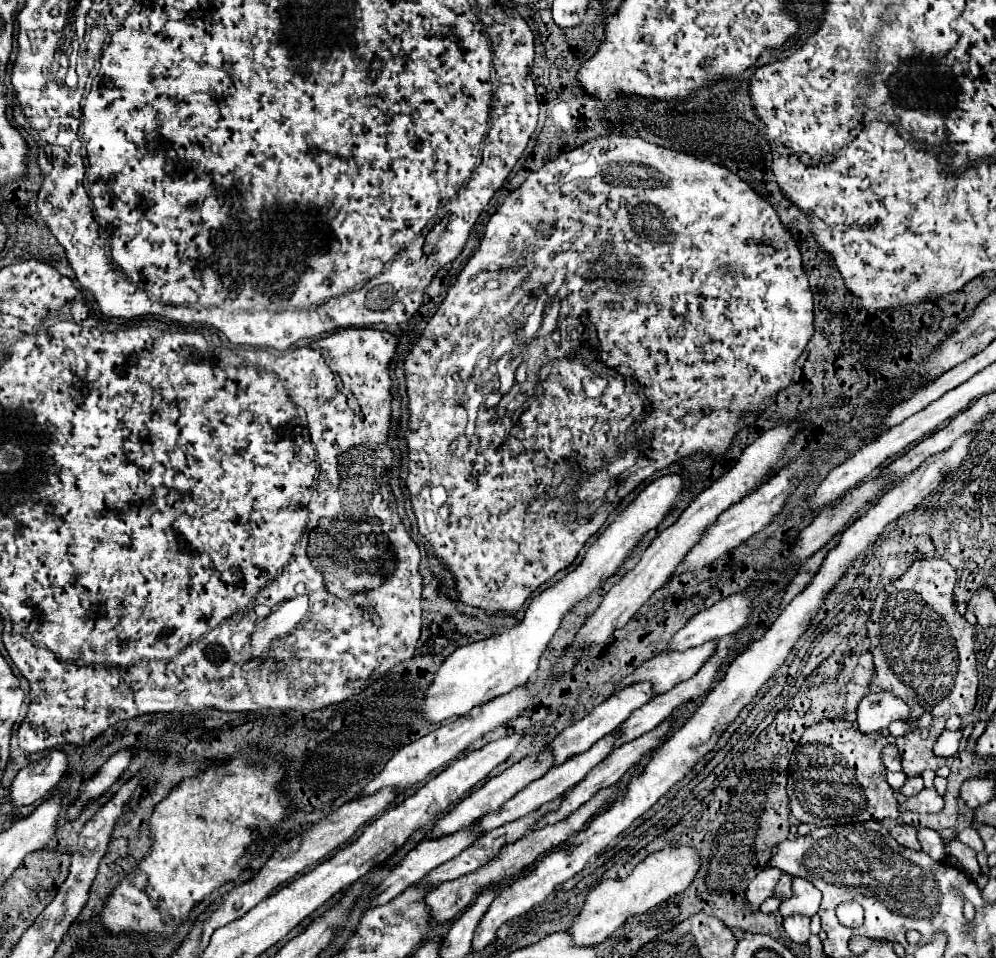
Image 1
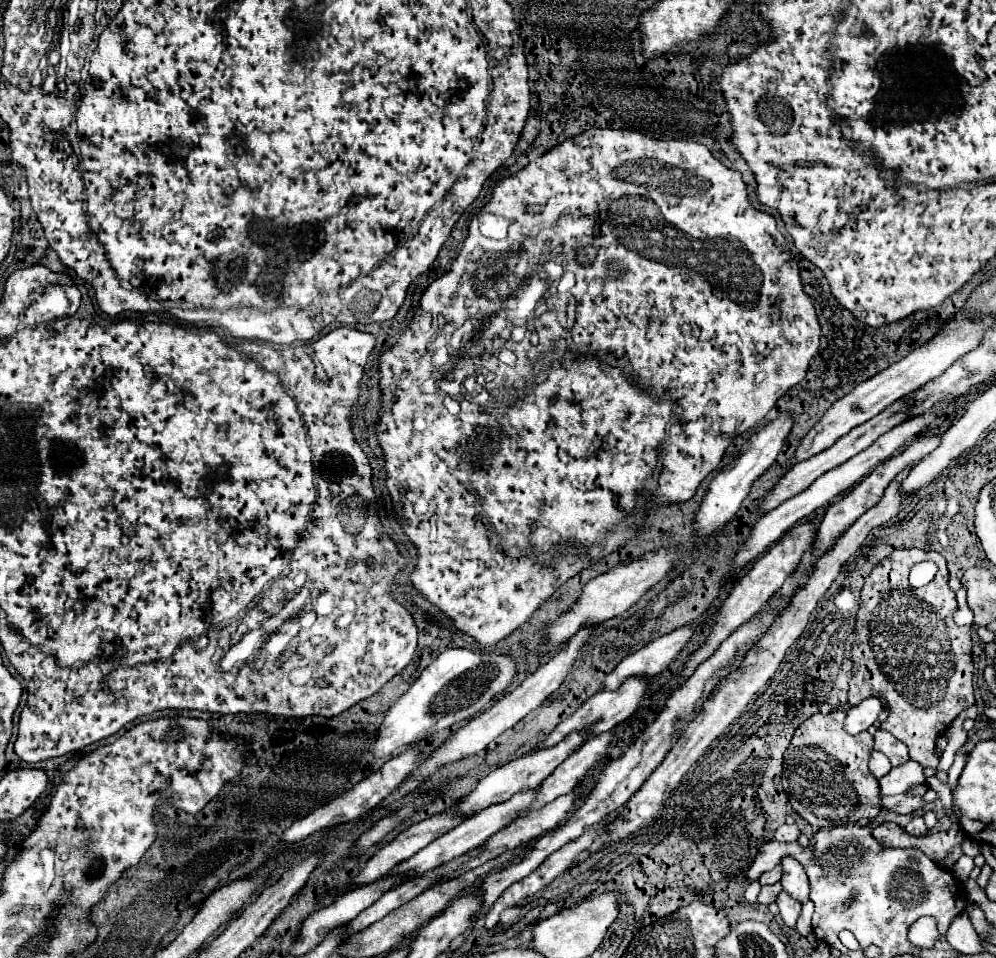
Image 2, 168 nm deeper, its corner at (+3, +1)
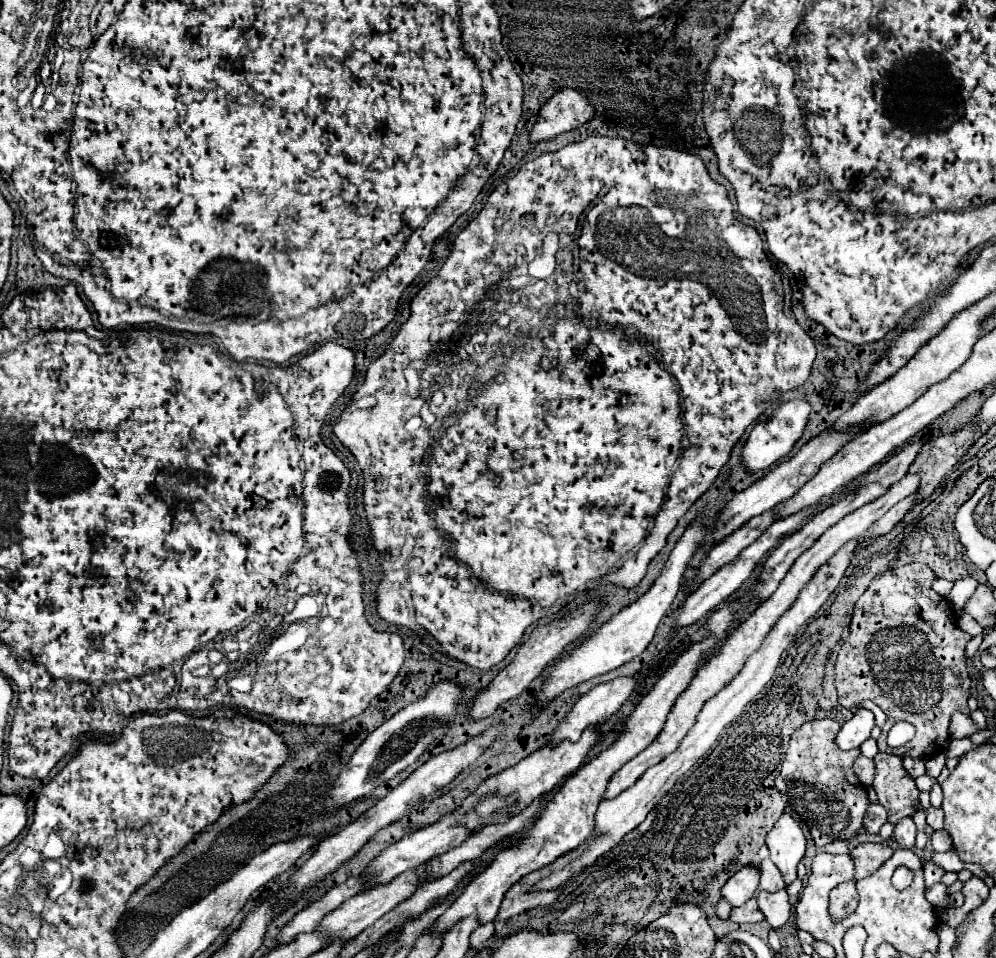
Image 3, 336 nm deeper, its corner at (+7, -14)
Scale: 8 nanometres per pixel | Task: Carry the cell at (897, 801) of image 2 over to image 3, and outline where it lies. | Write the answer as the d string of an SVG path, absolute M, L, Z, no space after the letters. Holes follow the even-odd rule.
M870 804L864 816L864 830L870 834L876 834L882 824L886 824L884 808L880 808L880 804Z

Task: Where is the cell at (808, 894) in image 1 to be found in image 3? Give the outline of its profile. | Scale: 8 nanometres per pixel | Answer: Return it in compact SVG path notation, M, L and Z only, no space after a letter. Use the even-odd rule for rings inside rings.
M782 814L774 828L768 832L766 846L770 850L770 860L778 866L786 884L794 882L796 866L806 852L806 836L800 824L790 814Z

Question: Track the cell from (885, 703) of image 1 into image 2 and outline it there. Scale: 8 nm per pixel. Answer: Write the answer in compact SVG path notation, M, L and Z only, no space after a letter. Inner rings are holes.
M868 697L860 705L854 705L854 707L848 709L846 721L844 721L844 729L850 735L858 735L858 733L866 731L868 727L872 727L878 721L882 711L884 711L882 703L876 697Z

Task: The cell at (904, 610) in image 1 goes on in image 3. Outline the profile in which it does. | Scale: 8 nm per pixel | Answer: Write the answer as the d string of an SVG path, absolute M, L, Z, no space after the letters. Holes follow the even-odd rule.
M904 564L878 574L870 582L868 590L858 598L852 614L850 634L836 658L834 684L838 690L840 706L854 708L862 700L872 700L878 704L886 714L886 724L880 734L878 748L880 752L896 754L902 758L928 758L942 752L950 740L948 724L952 714L970 714L970 708L966 704L966 694L970 694L970 674L966 668L964 648L972 636L956 626L956 614L950 602L932 590L934 578L936 574L926 564ZM898 720L910 722L916 728L916 736L900 748L890 748L886 744L886 736L892 724Z

